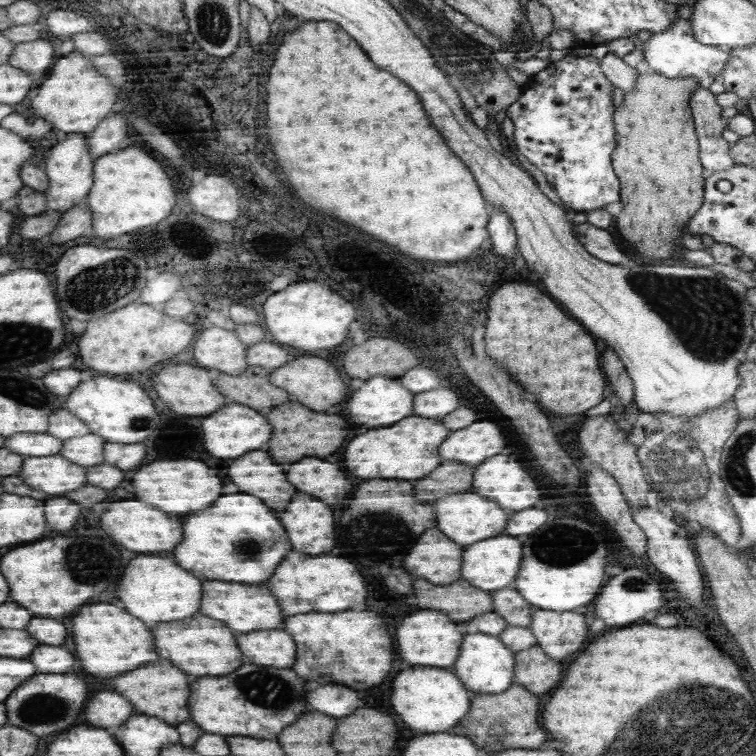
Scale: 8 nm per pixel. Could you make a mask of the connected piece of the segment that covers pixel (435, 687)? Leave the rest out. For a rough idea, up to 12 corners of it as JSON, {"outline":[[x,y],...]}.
{"outline":[[454,672],[396,674],[390,700],[408,728],[434,734],[468,714]]}

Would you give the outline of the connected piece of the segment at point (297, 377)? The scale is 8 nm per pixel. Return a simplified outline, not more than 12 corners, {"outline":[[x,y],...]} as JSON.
{"outline":[[300,356],[272,382],[312,410],[326,412],[348,396],[328,360]]}

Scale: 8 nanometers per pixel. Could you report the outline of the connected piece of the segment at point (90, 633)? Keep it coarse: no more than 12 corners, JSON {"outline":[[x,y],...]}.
{"outline":[[114,604],[82,606],[82,668],[114,678],[156,662],[148,626]]}

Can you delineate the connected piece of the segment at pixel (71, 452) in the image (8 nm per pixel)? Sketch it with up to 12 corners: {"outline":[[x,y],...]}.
{"outline":[[97,434],[64,440],[59,454],[80,466],[104,463]]}

